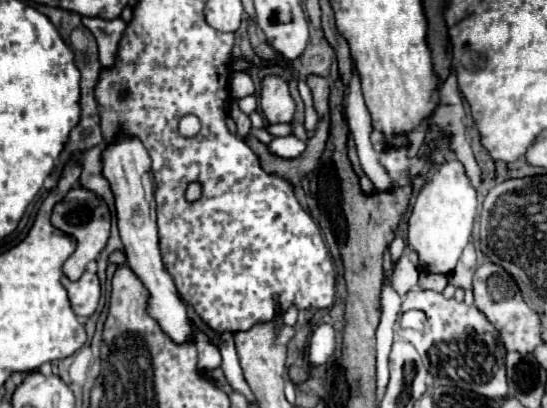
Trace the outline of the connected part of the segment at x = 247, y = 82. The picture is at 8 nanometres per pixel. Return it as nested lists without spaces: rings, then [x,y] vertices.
[[[235,72],[231,78],[231,96],[235,100],[239,100],[245,96],[251,96],[253,92],[255,92],[255,86],[253,86],[251,78],[245,72]]]

